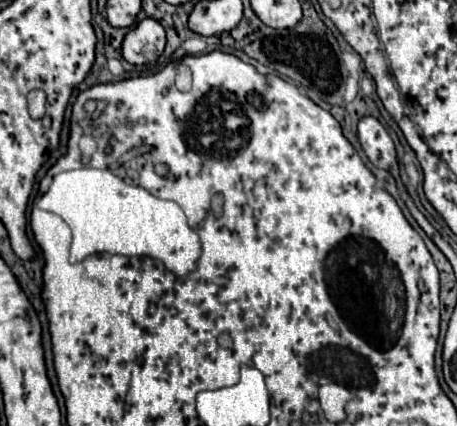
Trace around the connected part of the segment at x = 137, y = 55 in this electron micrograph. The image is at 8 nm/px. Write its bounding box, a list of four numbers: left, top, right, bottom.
[121,17,165,65]

